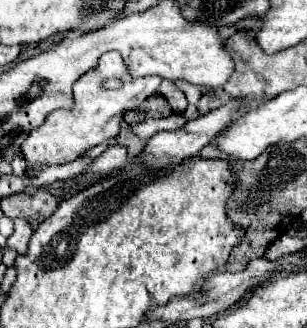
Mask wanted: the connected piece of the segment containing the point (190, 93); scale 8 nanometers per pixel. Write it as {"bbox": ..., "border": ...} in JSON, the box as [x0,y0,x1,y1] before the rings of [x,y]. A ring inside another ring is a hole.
{"bbox":[178,81,200,104],"border":[[[179,81],[178,87],[183,87],[183,92],[185,93],[186,100],[188,104],[196,104],[200,100],[200,90],[198,86],[194,86],[186,81]]]}

